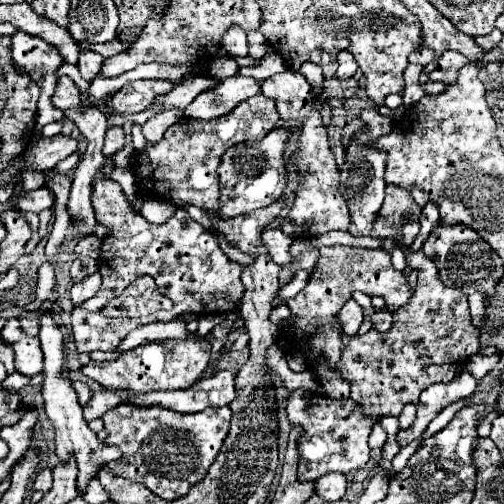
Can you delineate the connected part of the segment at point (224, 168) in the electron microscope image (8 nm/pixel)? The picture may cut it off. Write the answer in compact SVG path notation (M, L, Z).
M273 129L259 141L245 141L229 147L225 151L221 165L217 169L221 177L221 191L219 191L219 215L223 219L231 219L235 215L245 215L253 209L267 207L275 203L287 185L285 175L285 163L283 163L283 151L285 151L287 131L285 129Z

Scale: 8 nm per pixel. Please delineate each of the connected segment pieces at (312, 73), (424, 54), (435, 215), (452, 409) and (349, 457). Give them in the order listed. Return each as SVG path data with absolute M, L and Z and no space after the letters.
M303 63L297 71L303 73L303 75L309 79L309 83L311 83L313 87L321 87L321 89L323 89L323 81L325 81L325 77L323 77L321 67L317 67L315 63Z
M419 47L417 51L413 51L409 55L409 63L417 63L417 65L429 65L429 63L435 60L435 52L432 49L425 49L425 47Z
M427 203L427 205L423 207L423 211L421 211L421 219L419 219L421 229L419 229L419 235L417 235L417 239L413 241L413 245L411 245L413 251L421 251L425 239L429 237L429 233L433 231L433 227L437 227L439 219L441 219L441 215L439 215L439 211L437 211L437 203Z
M459 401L459 403L453 403L453 405L449 405L449 407L445 407L431 423L429 423L429 427L423 431L423 435L421 435L421 439L427 439L427 437L431 437L433 433L437 433L437 431L441 431L451 419L453 419L453 415L461 409L465 405L465 401Z
M293 391L287 399L287 417L291 425L303 427L301 441L297 441L299 469L297 477L301 481L317 481L327 473L349 473L361 469L369 463L369 433L373 421L361 413L361 407L353 399L331 399L321 393Z

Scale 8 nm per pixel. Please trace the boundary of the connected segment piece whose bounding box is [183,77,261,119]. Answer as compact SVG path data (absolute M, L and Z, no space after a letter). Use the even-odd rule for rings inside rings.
M229 77L217 83L213 91L203 91L197 95L197 99L193 99L193 103L183 109L183 113L193 119L217 119L259 91L259 81L251 77Z

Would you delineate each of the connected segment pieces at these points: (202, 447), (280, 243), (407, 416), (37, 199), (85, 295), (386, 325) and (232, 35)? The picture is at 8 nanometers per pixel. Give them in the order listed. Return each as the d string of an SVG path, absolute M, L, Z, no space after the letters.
M121 403L121 407L109 409L101 421L109 433L105 443L115 445L121 451L121 459L107 463L103 469L137 481L161 499L173 501L183 497L189 487L207 475L209 465L215 461L225 435L229 433L231 409L209 407L199 413L177 413L165 407L133 407Z
M265 229L261 241L277 265L285 265L291 261L289 245L293 243L293 239L289 235L283 235L279 229Z
M407 403L407 405L403 407L401 415L399 415L399 427L401 427L401 429L411 427L413 419L415 419L415 405L413 405L413 403Z
M41 187L41 189L35 189L27 195L23 195L15 209L21 209L21 211L31 211L31 213L41 213L43 209L51 209L51 205L55 203L55 195L49 187Z
M95 271L93 275L87 275L81 281L75 281L73 287L71 287L71 301L73 301L73 305L79 305L81 301L93 297L99 291L99 285L101 285L99 271Z
M373 311L371 313L371 323L373 323L373 329L379 331L379 333L385 333L391 329L391 323L393 323L393 317L389 311Z
M233 25L227 33L225 33L225 37L223 37L223 41L221 41L221 47L231 55L231 57L237 57L237 55L247 55L247 37L245 37L245 31L241 29L241 27L237 27L237 25Z

